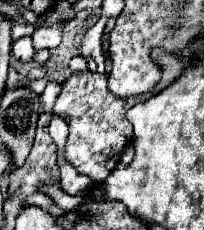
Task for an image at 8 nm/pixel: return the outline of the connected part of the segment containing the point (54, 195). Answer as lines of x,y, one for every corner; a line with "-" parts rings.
42,185
40,192
50,196
55,204
65,211
71,211
80,204
80,201
84,201
84,195
70,196
54,186

